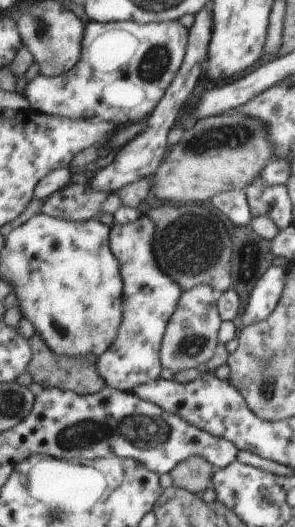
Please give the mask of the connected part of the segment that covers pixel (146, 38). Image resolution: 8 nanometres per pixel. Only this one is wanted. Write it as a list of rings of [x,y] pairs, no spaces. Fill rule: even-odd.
[[[91,19],[86,27],[81,62],[73,70],[57,77],[40,74],[27,84],[25,96],[30,101],[31,109],[48,115],[75,120],[102,118],[123,127],[141,122],[155,112],[157,102],[169,92],[169,84],[173,84],[175,76],[181,71],[183,54],[186,54],[188,48],[187,36],[190,36],[190,32],[178,20],[160,23],[99,23]]]

